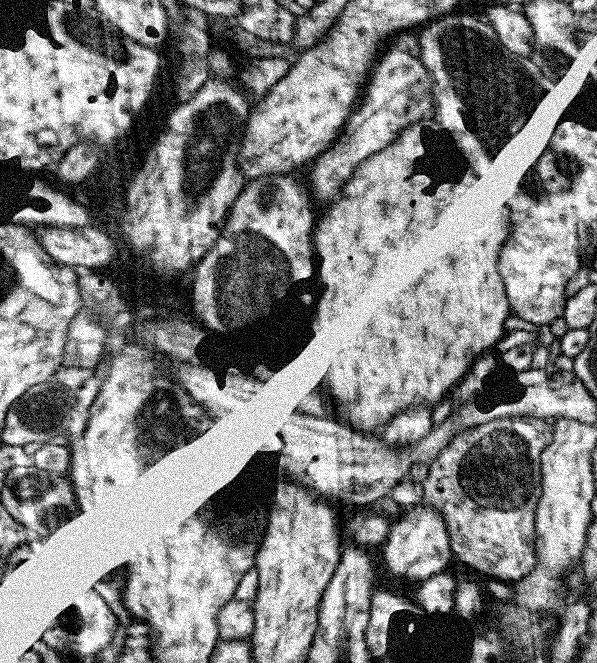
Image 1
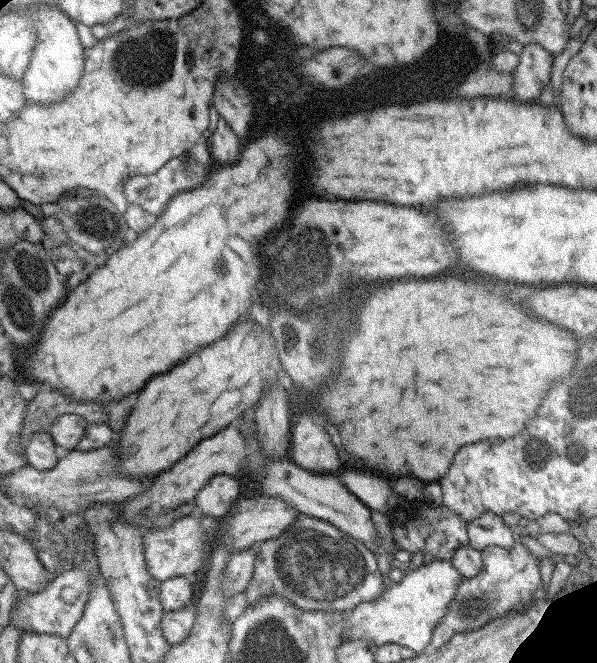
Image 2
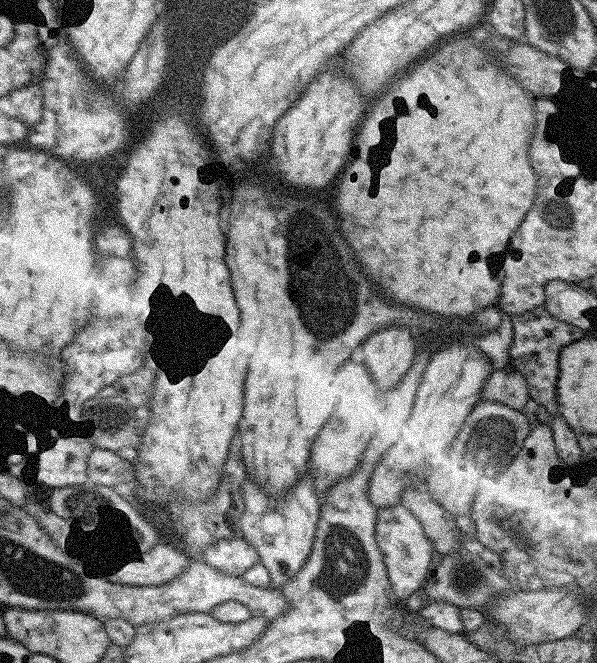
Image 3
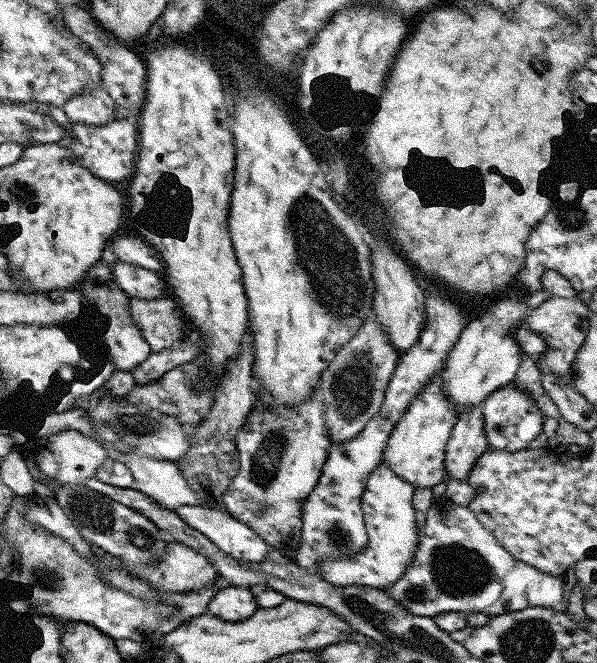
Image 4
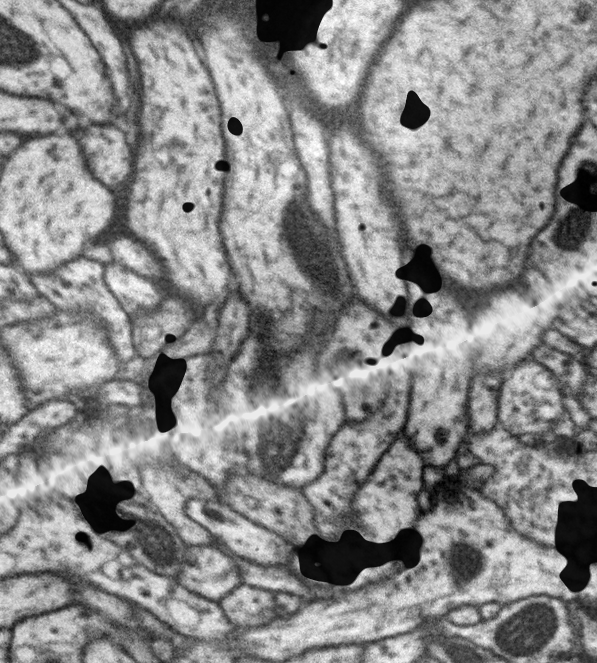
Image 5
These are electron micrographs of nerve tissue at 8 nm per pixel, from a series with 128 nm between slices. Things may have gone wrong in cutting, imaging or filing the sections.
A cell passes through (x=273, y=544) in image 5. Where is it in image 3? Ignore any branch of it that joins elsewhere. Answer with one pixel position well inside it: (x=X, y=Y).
(x=234, y=557)

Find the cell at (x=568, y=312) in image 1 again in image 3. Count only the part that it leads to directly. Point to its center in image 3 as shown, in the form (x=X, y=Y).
(x=571, y=303)

